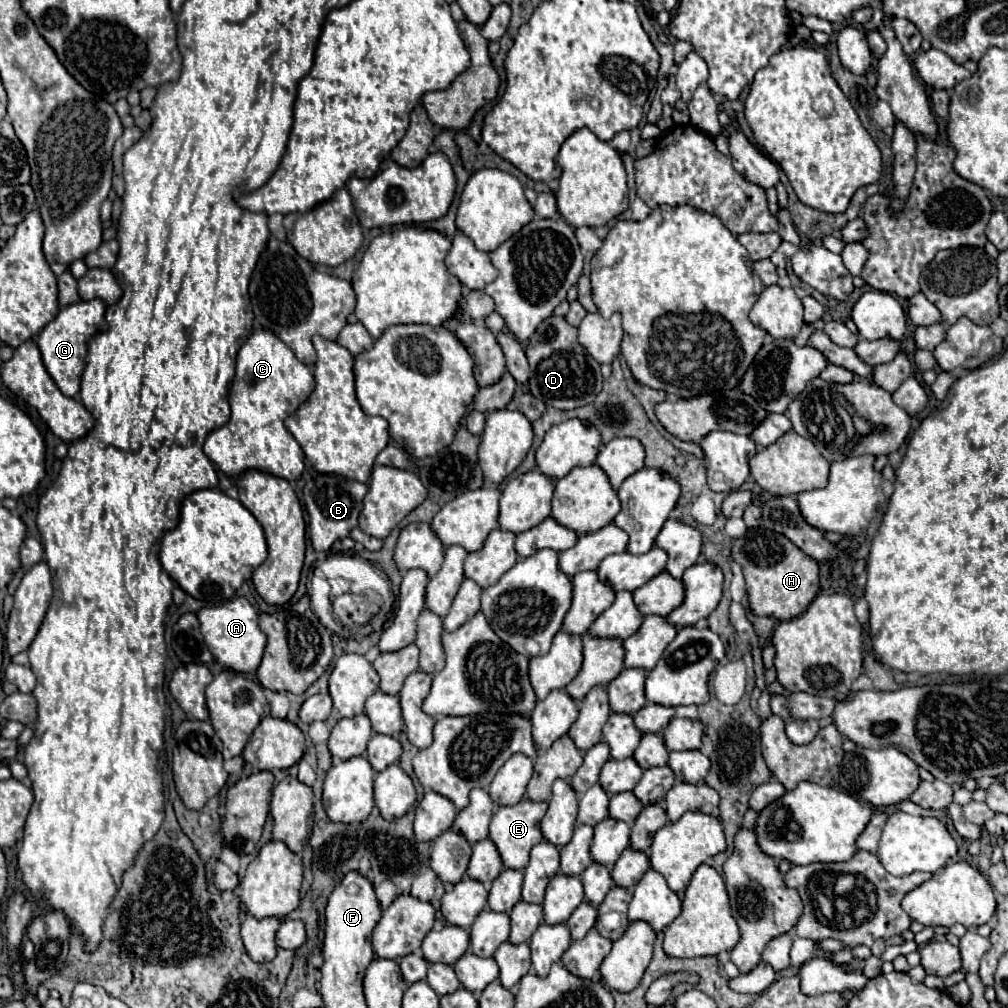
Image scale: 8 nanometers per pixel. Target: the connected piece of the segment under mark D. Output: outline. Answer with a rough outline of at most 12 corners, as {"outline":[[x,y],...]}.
{"outline":[[547,317],[529,339],[527,387],[545,405],[597,397],[599,363],[577,327]]}

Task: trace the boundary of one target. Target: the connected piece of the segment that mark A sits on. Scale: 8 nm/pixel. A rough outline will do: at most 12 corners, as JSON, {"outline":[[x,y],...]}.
{"outline":[[245,597],[203,607],[203,639],[219,665],[259,667],[267,637]]}

